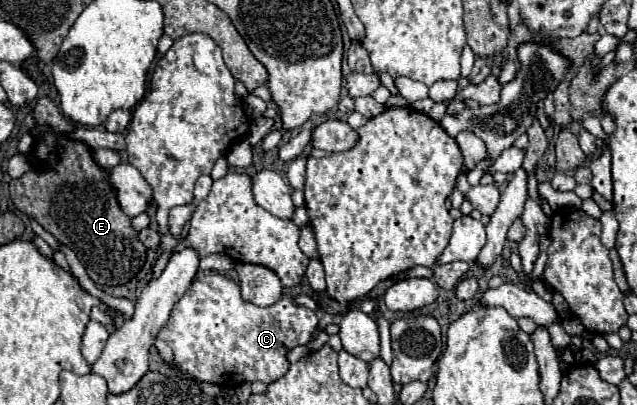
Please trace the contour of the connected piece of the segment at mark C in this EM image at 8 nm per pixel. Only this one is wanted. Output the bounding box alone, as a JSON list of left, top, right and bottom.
[157,271,317,387]

